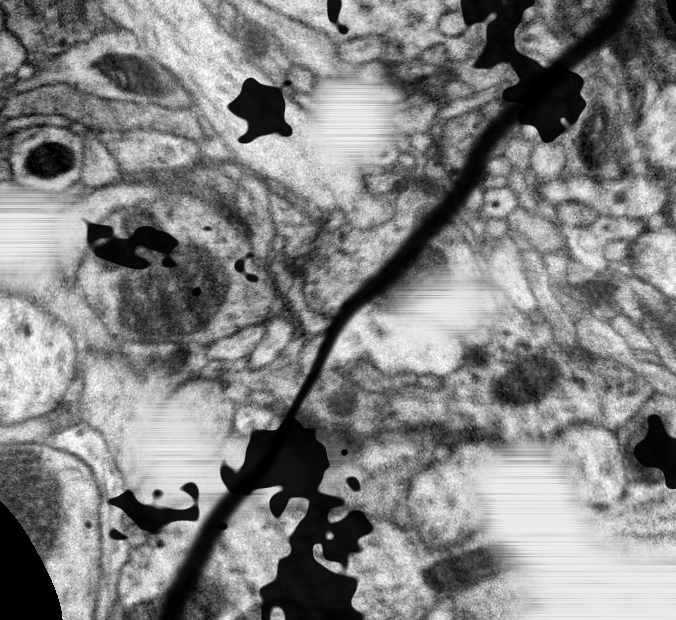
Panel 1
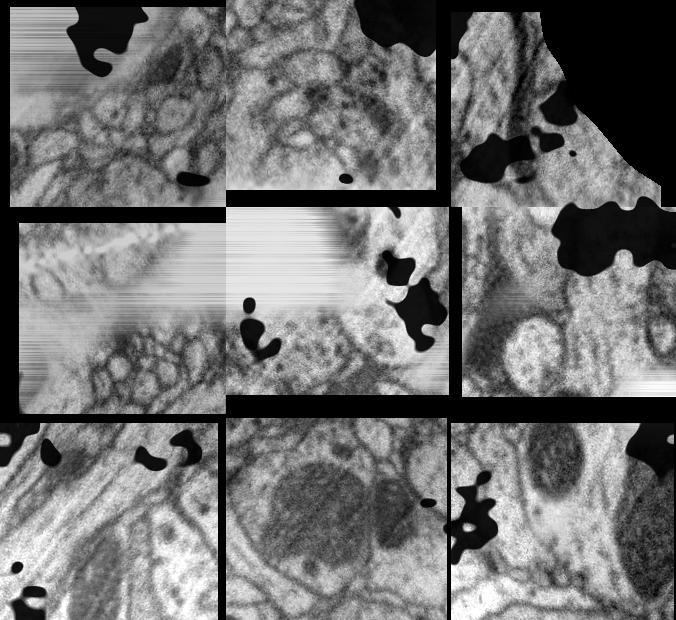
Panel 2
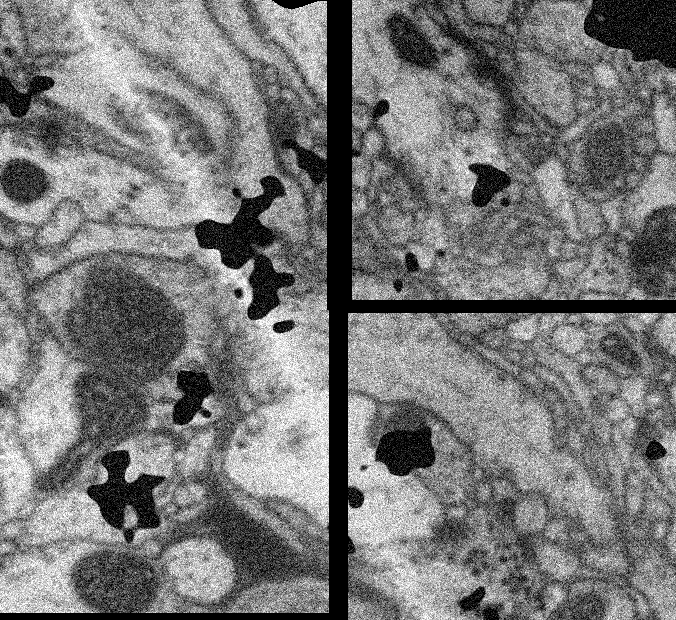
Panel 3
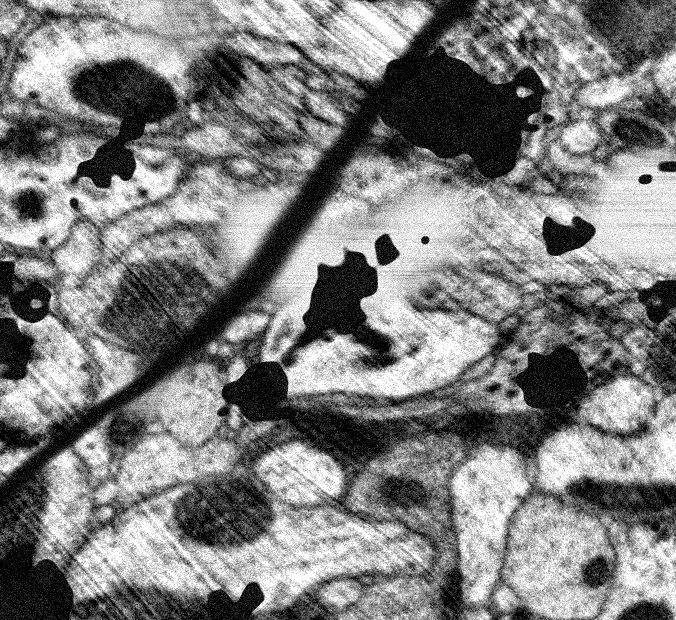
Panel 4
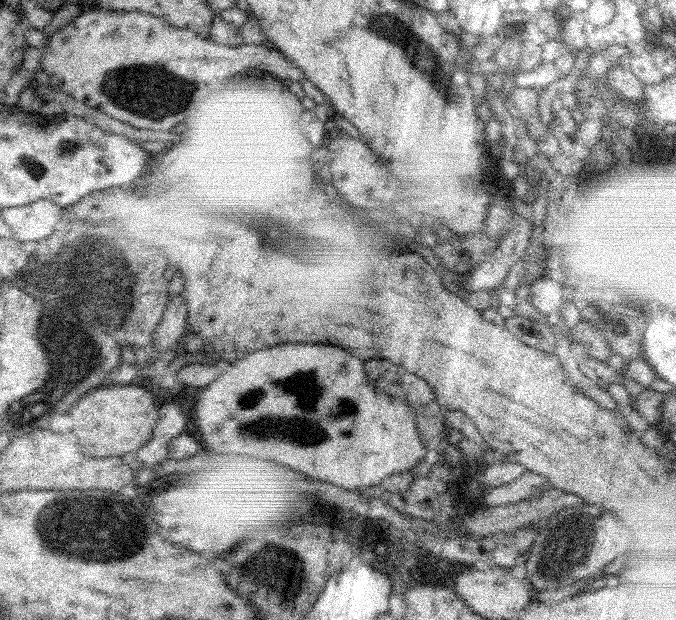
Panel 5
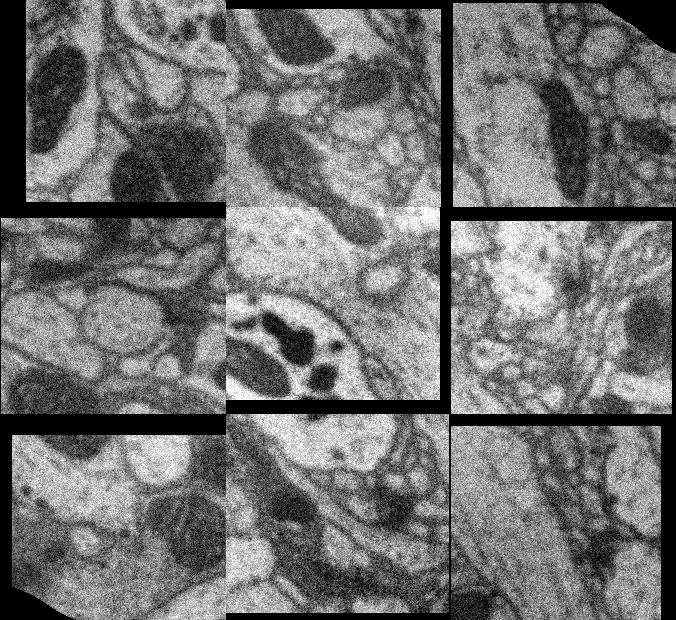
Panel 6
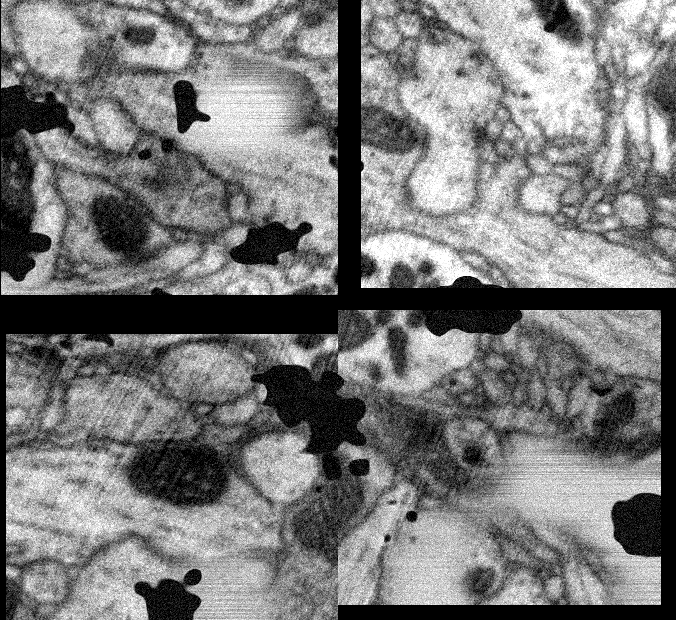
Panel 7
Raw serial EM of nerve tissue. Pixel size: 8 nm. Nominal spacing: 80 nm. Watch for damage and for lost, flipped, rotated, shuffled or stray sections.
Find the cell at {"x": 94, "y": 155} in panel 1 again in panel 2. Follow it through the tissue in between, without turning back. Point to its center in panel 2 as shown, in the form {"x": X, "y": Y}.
{"x": 232, "y": 589}

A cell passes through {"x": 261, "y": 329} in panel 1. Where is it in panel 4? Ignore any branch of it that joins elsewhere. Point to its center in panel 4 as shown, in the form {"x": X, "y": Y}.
{"x": 238, "y": 328}

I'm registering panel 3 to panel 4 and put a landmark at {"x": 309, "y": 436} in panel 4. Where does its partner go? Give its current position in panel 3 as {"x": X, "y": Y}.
{"x": 230, "y": 537}

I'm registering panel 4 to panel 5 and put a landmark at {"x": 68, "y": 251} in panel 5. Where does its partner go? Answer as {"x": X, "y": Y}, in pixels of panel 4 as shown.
{"x": 134, "y": 286}

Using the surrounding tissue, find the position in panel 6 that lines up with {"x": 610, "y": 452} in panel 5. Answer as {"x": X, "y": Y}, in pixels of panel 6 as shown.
{"x": 532, "y": 552}

